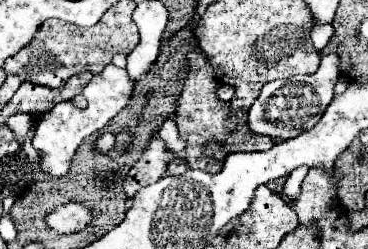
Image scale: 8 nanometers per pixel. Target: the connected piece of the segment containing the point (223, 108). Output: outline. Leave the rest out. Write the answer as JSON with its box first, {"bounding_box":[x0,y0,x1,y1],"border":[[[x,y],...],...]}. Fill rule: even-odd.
{"bounding_box":[177,50,273,172],"border":[[[191,50],[187,54],[187,76],[183,82],[183,90],[177,98],[177,126],[179,126],[179,134],[187,140],[187,166],[189,168],[199,168],[199,170],[207,170],[207,172],[219,172],[221,164],[215,160],[209,160],[203,152],[205,144],[209,140],[217,140],[219,144],[223,144],[223,148],[227,152],[253,152],[253,150],[269,150],[273,146],[273,140],[269,136],[255,136],[253,132],[249,132],[247,126],[247,112],[241,112],[241,116],[231,116],[229,112],[229,102],[223,102],[217,98],[215,90],[217,90],[217,78],[215,72],[209,64],[209,58],[199,50]]]}

